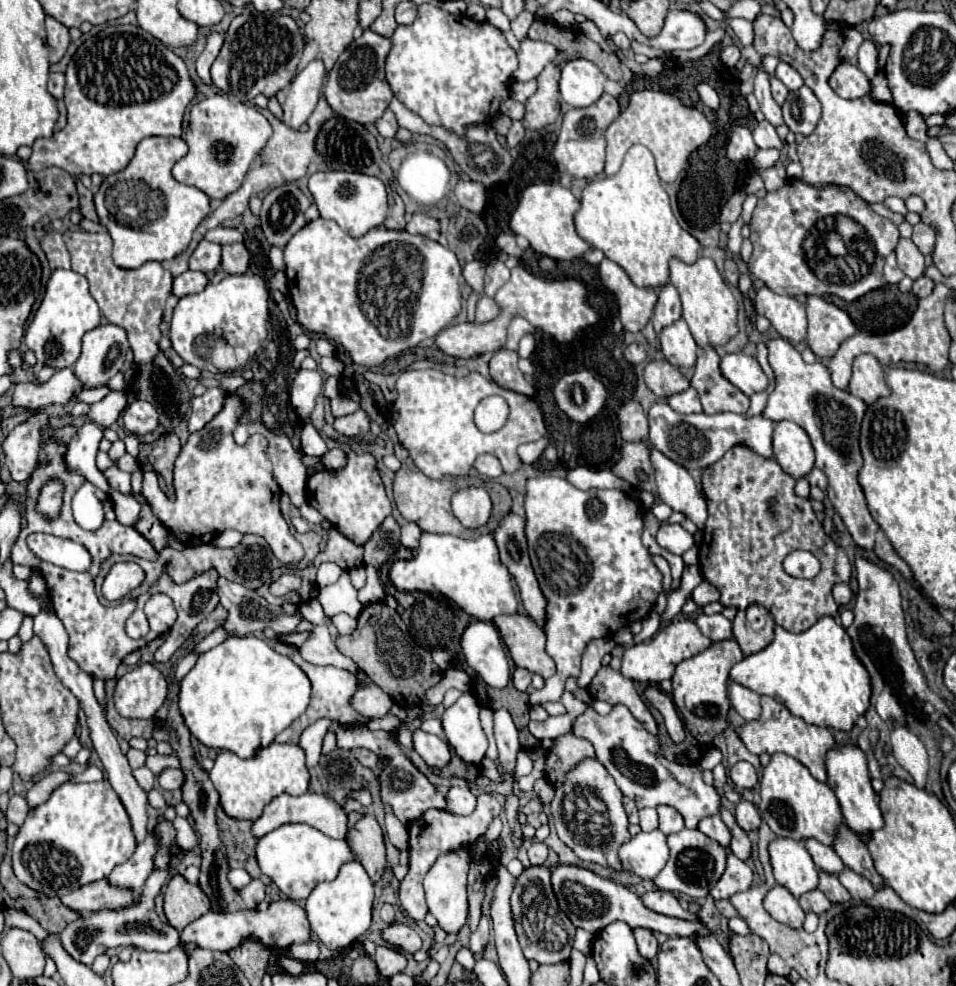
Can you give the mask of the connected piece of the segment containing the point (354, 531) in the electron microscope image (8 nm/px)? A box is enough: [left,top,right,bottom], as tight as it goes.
[306,452,392,546]

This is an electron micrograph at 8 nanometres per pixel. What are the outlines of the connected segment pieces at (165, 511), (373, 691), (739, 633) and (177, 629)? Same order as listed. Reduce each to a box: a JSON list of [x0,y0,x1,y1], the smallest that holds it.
[[140,396,304,564],[350,678,394,720],[732,610,774,656],[150,570,218,662]]

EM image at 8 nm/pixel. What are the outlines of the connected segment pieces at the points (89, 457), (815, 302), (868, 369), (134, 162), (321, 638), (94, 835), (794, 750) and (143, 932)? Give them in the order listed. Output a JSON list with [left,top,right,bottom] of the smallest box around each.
[[66,422,110,492],[808,296,856,358],[848,354,890,404],[94,136,210,270],[298,606,362,678],[12,782,136,896],[736,696,834,782],[60,870,182,966]]

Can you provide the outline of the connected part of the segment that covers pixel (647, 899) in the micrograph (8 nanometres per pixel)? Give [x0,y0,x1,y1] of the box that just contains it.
[642,890,700,922]

